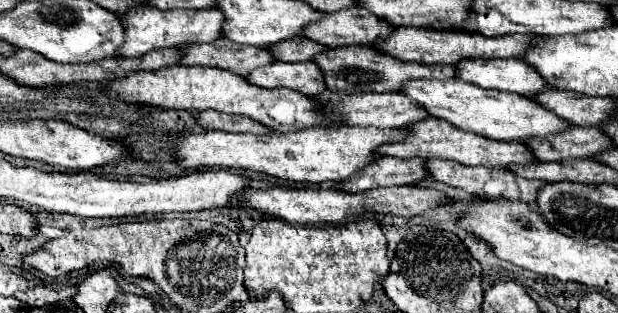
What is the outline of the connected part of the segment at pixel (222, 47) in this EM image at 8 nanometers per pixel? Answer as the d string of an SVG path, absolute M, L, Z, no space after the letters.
M218 39L214 43L200 43L200 45L186 45L184 51L184 65L202 65L202 67L216 67L228 69L236 75L246 77L250 71L274 63L274 55L270 49L240 45L228 39Z

